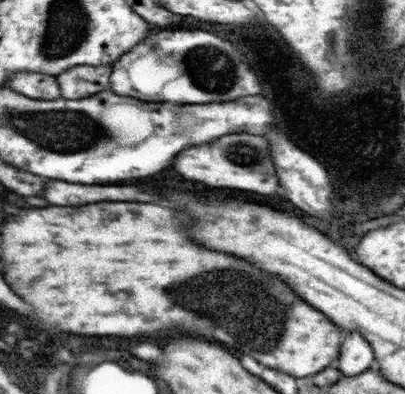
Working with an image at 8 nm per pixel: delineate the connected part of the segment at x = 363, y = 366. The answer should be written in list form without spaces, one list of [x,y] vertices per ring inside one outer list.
[[[350,333],[340,349],[340,365],[338,369],[352,377],[358,375],[372,367],[374,364],[374,350],[370,343],[360,335],[360,333]]]

